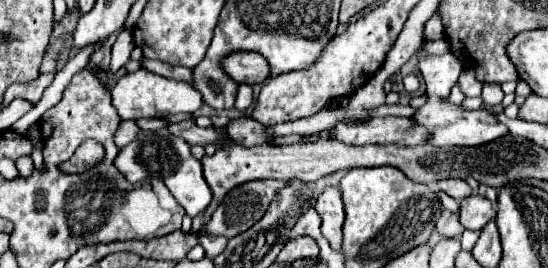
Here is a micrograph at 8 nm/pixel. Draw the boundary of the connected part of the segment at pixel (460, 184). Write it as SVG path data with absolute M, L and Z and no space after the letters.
M443 179L443 181L437 183L437 189L447 193L449 197L453 197L455 201L461 201L467 195L471 195L471 187L461 179Z

